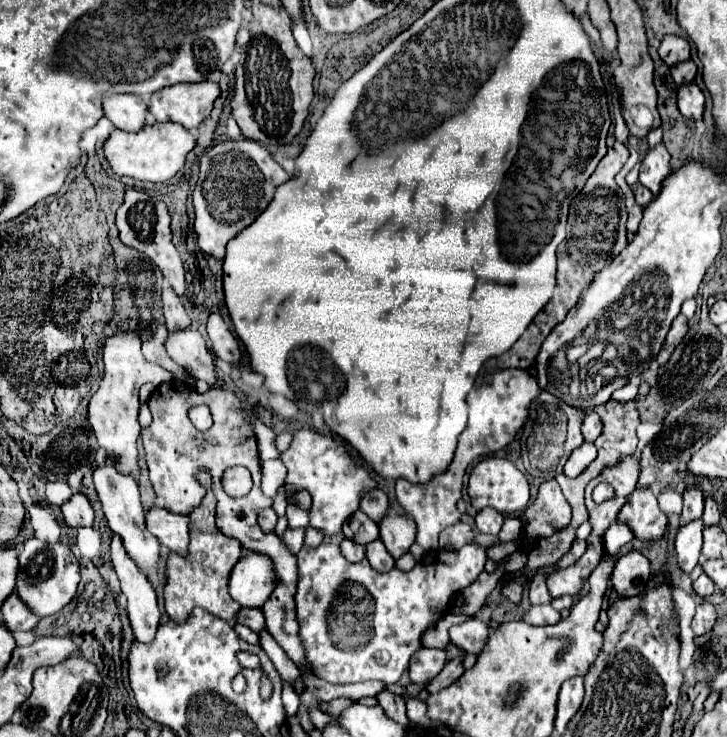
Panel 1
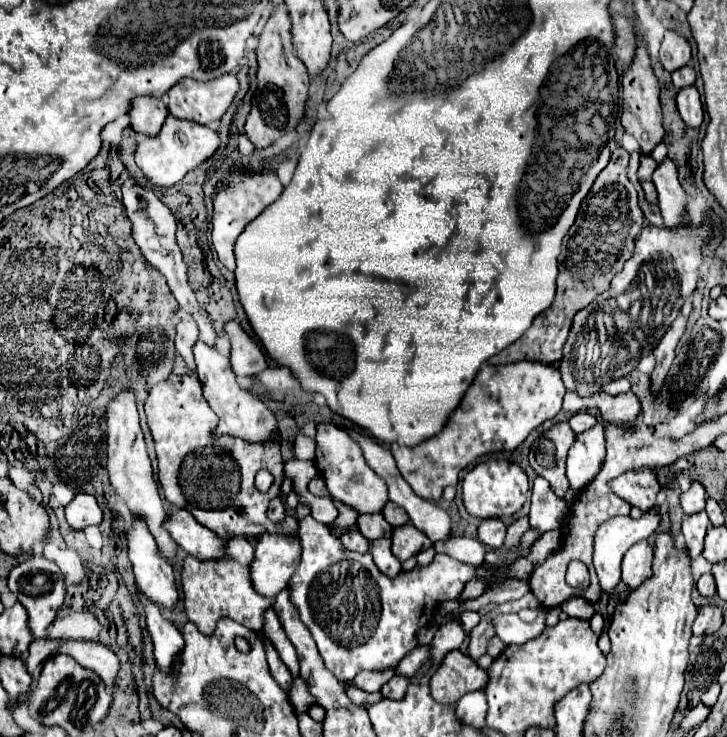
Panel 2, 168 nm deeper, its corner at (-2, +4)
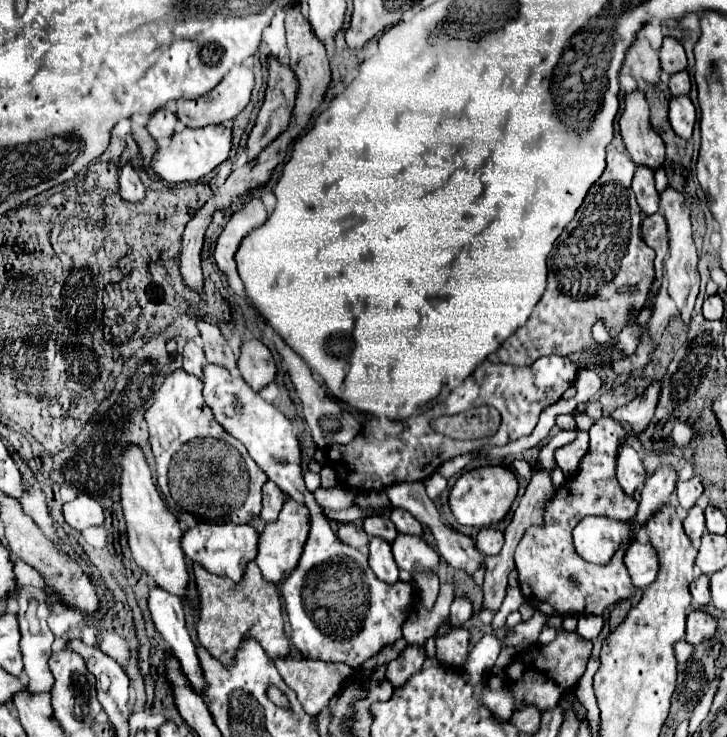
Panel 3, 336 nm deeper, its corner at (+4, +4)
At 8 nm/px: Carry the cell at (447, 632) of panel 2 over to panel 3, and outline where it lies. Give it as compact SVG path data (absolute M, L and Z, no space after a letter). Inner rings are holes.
M456 598L452 602L452 608L450 608L450 624L452 624L452 630L464 628L464 624L470 618L472 618L472 606L470 606L468 598Z

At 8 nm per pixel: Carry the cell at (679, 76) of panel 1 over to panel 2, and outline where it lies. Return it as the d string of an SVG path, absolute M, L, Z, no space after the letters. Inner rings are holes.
M682 66L680 70L672 72L672 80L674 80L674 86L676 88L686 88L686 86L692 86L694 80L696 80L696 72L692 66Z

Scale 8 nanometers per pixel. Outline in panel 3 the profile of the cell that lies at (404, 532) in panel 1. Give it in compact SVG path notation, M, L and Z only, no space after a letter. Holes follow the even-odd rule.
M402 536L392 542L394 560L402 570L424 570L438 568L438 554L426 544L422 536Z

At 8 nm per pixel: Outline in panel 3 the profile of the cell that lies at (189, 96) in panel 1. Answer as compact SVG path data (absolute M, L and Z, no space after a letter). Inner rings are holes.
M236 66L222 78L222 82L214 90L210 90L210 94L204 94L202 98L196 98L196 100L184 100L184 98L178 100L176 102L176 106L178 106L176 116L188 128L202 128L202 126L208 126L208 124L222 124L226 120L232 120L236 114L240 114L244 110L244 106L250 100L252 86L254 86L252 70L246 68L246 66Z

